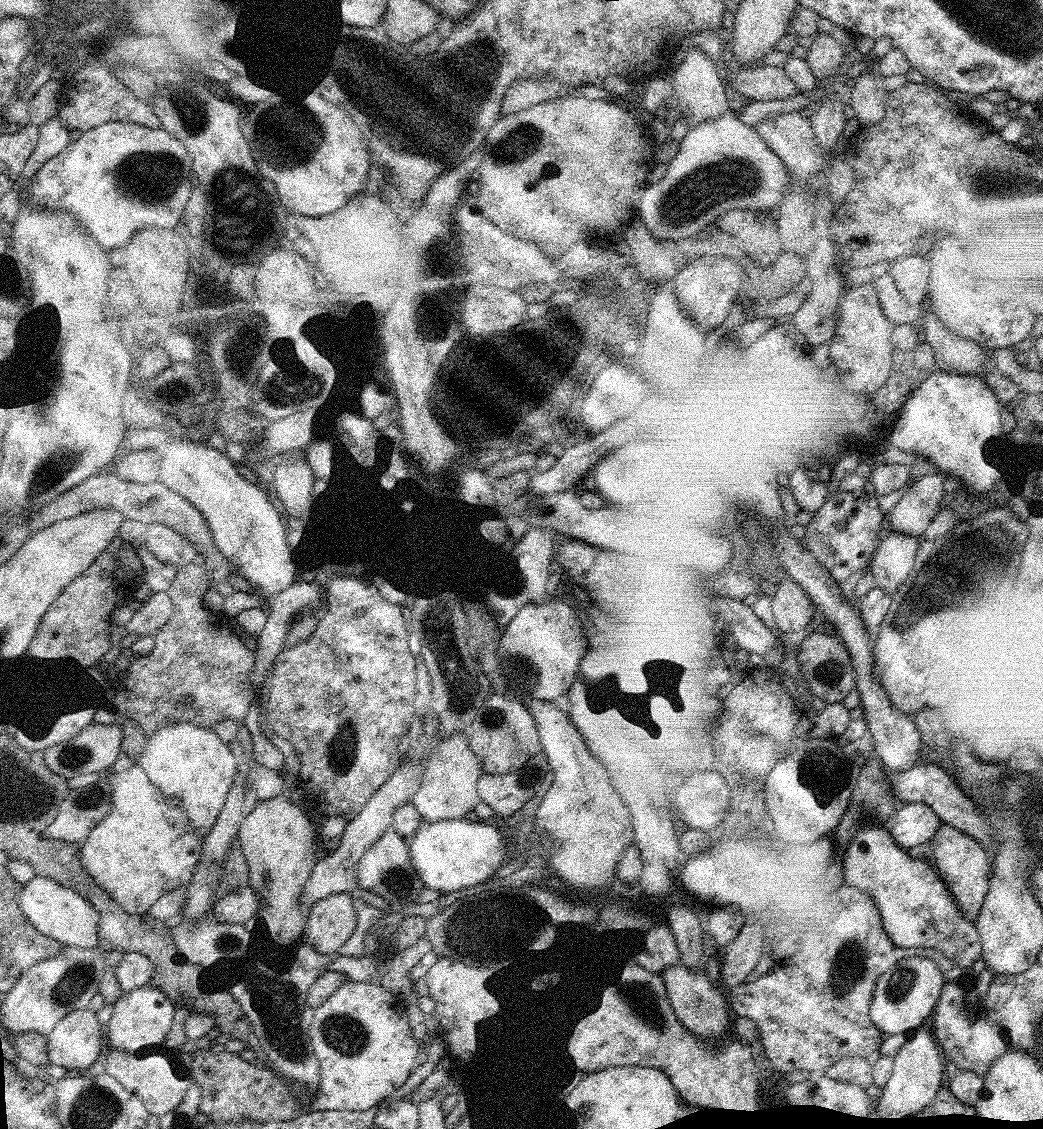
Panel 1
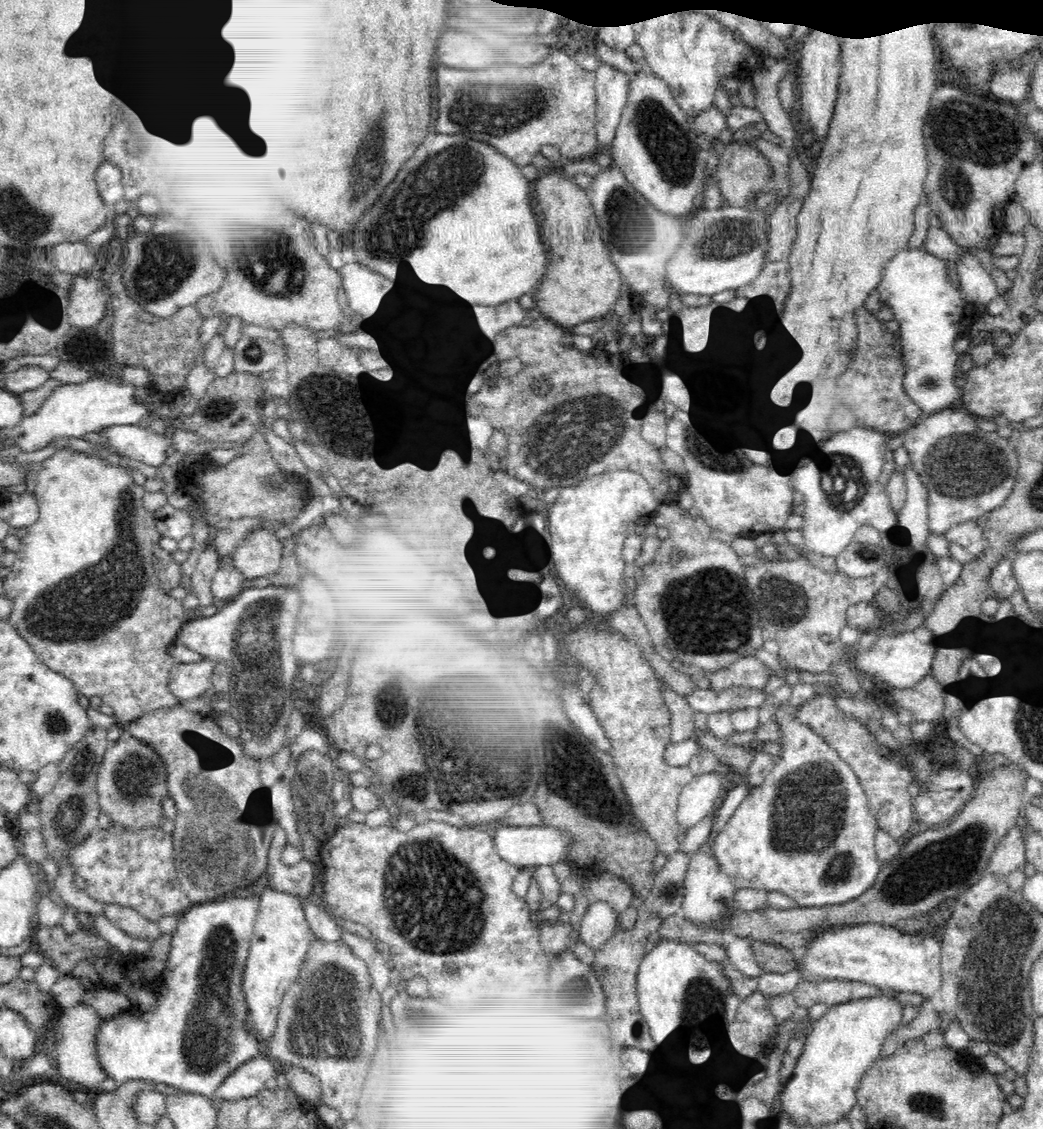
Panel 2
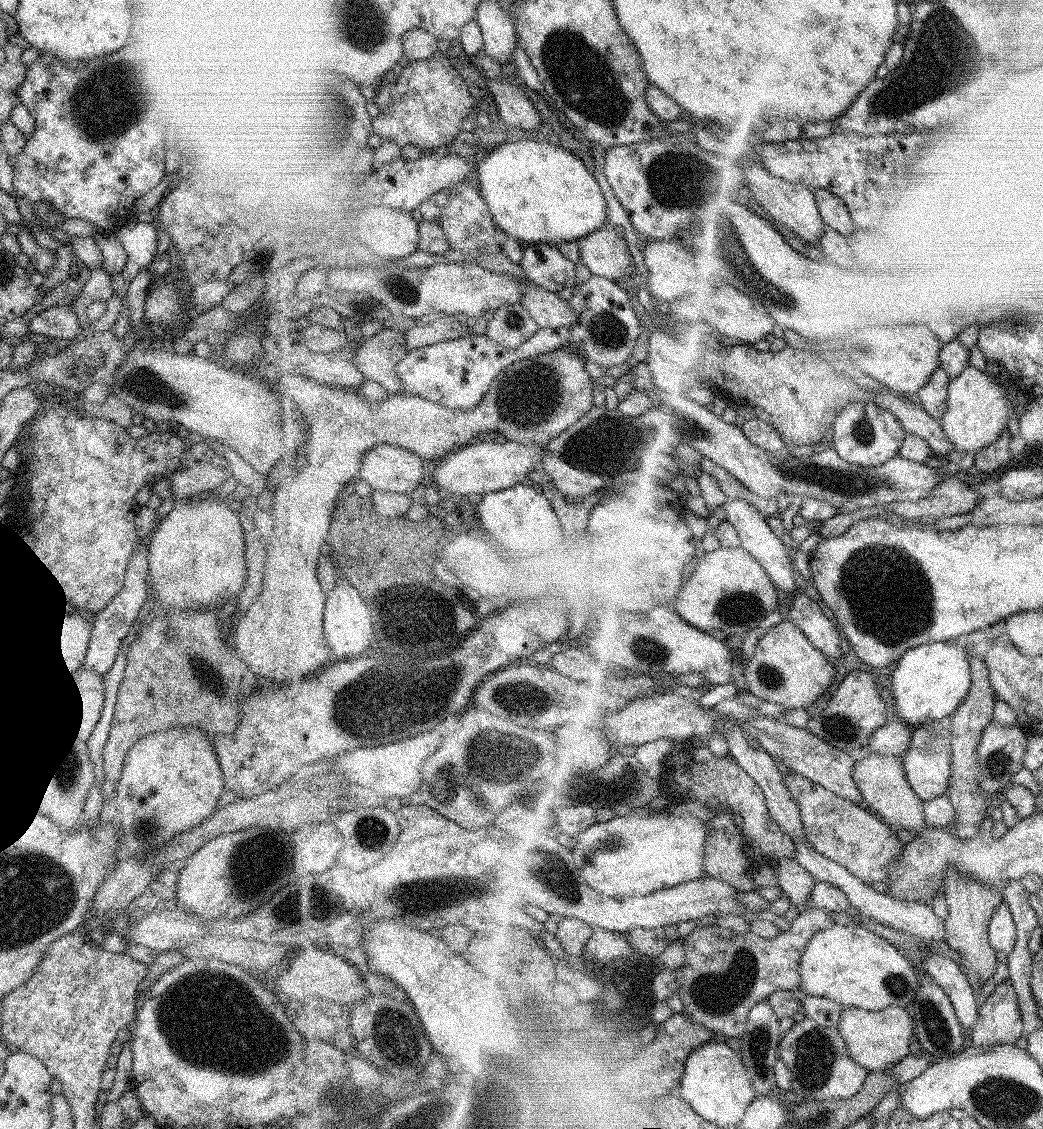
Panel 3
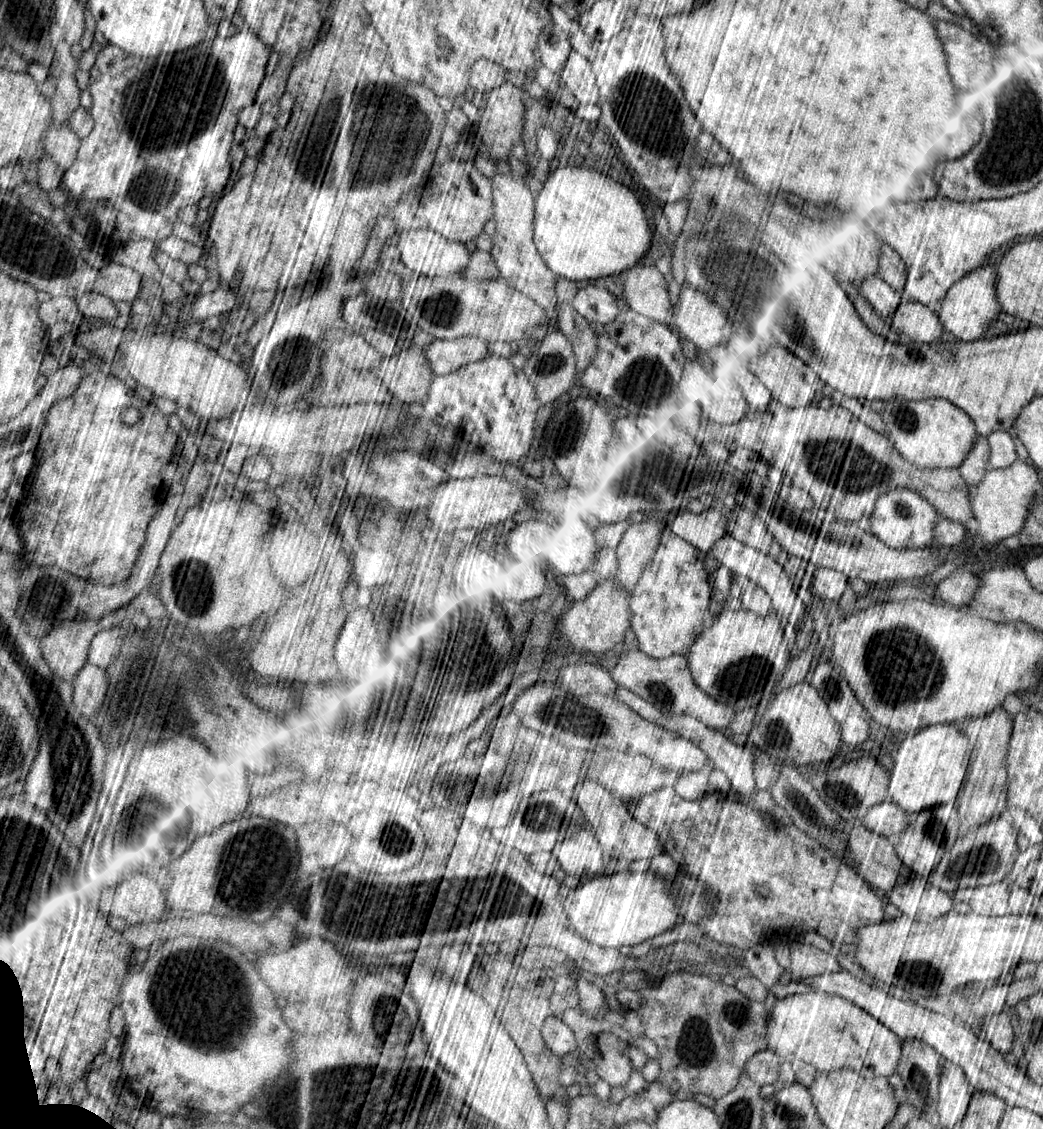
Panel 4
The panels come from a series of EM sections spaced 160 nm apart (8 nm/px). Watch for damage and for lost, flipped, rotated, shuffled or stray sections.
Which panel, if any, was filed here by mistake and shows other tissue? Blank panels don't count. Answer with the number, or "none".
2

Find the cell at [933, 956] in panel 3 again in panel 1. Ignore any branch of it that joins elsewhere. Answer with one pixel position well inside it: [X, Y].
[134, 971]

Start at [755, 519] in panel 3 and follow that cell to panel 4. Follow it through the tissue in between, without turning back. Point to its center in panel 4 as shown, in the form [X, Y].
[742, 561]

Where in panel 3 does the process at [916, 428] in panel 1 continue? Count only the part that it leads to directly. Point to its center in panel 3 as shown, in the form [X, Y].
[541, 193]

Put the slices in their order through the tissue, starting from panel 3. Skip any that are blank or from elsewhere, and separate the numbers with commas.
3, 4, 1

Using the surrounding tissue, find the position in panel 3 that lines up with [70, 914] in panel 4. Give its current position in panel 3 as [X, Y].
[63, 946]

